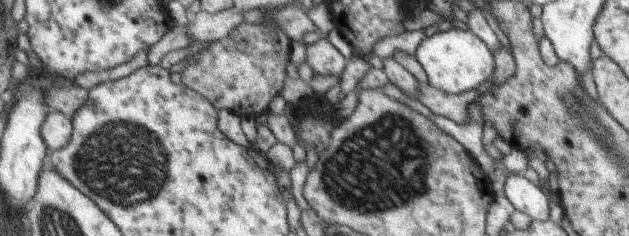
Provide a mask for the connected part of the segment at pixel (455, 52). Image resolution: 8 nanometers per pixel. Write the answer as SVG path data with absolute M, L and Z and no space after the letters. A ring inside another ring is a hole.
M449 29L423 38L415 49L414 57L425 72L427 83L450 95L474 91L493 74L493 59L488 46L471 31Z

